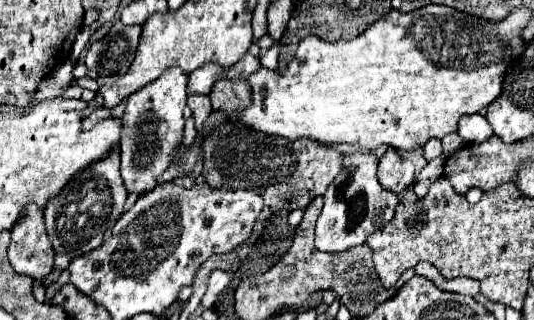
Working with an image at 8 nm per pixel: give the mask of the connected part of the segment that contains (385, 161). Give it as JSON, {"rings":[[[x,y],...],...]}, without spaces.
{"rings":[[[387,150],[385,156],[379,160],[377,178],[379,178],[381,186],[399,194],[399,192],[407,190],[415,180],[413,164],[409,160],[403,160],[399,154],[395,154],[395,150]]]}

